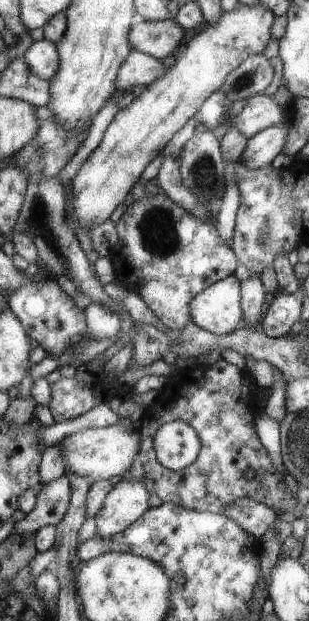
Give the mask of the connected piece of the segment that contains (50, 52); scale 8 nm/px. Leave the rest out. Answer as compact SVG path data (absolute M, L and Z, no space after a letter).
M44 37L42 40L34 42L24 58L27 60L31 71L42 80L49 82L55 77L59 63L56 43Z

